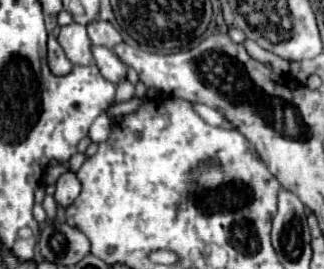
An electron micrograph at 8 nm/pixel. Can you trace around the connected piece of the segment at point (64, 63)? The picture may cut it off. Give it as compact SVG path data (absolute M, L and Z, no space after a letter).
M53 31L53 33L49 33L49 57L47 57L47 61L49 61L49 69L51 69L51 73L53 75L67 75L69 71L71 71L71 61L67 59L67 55L65 55L65 51L61 49L61 45L57 43L57 33Z

